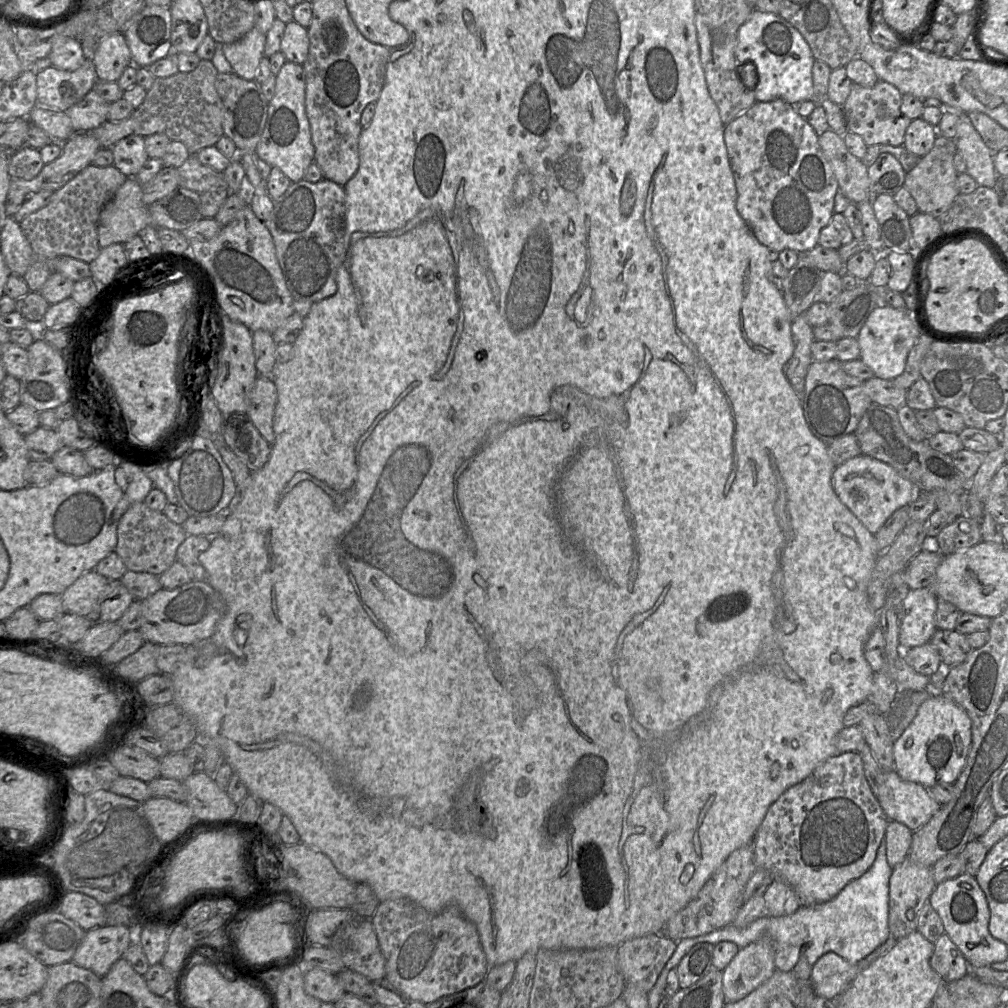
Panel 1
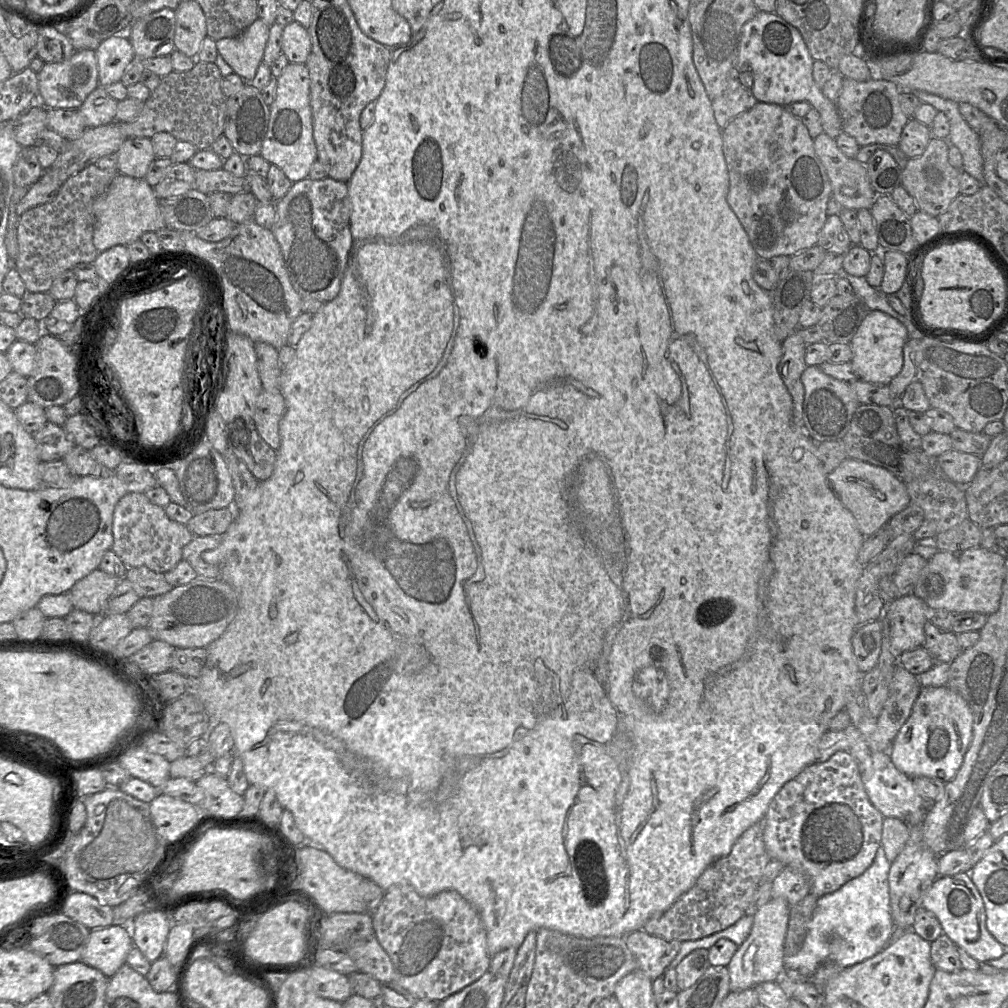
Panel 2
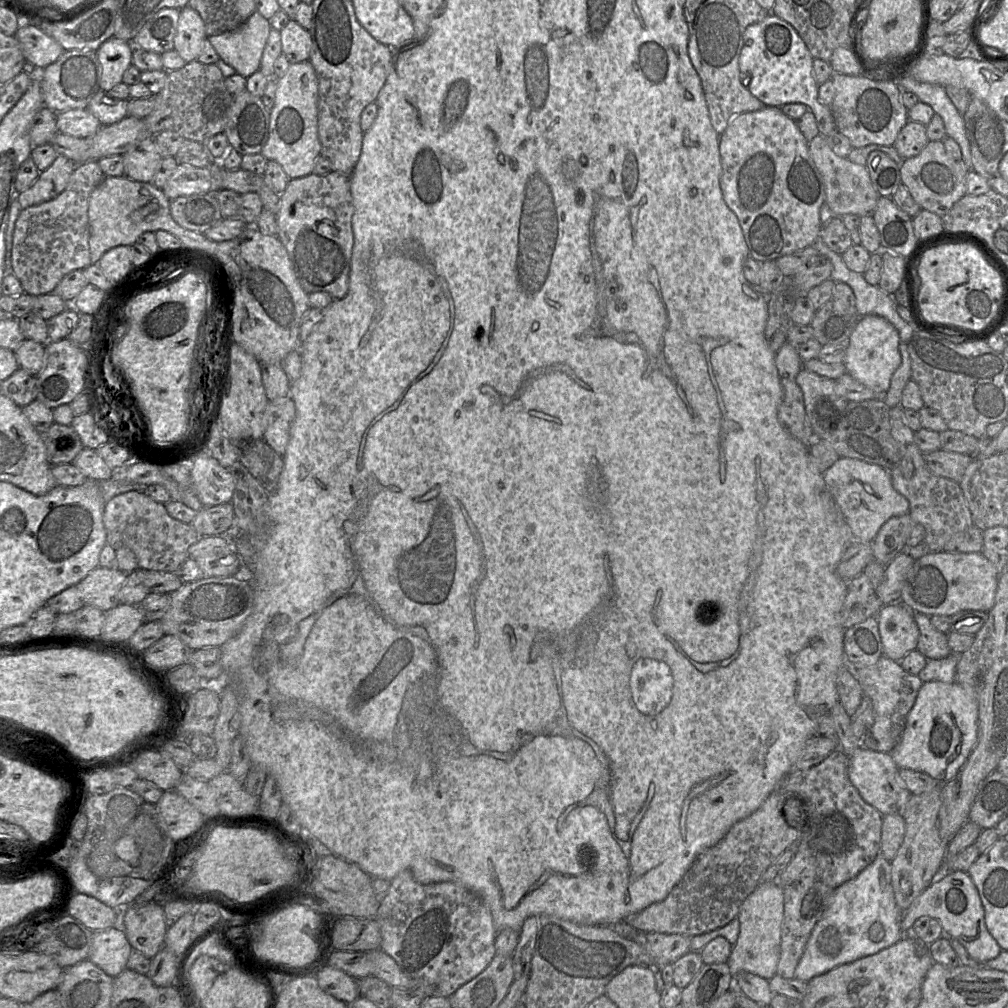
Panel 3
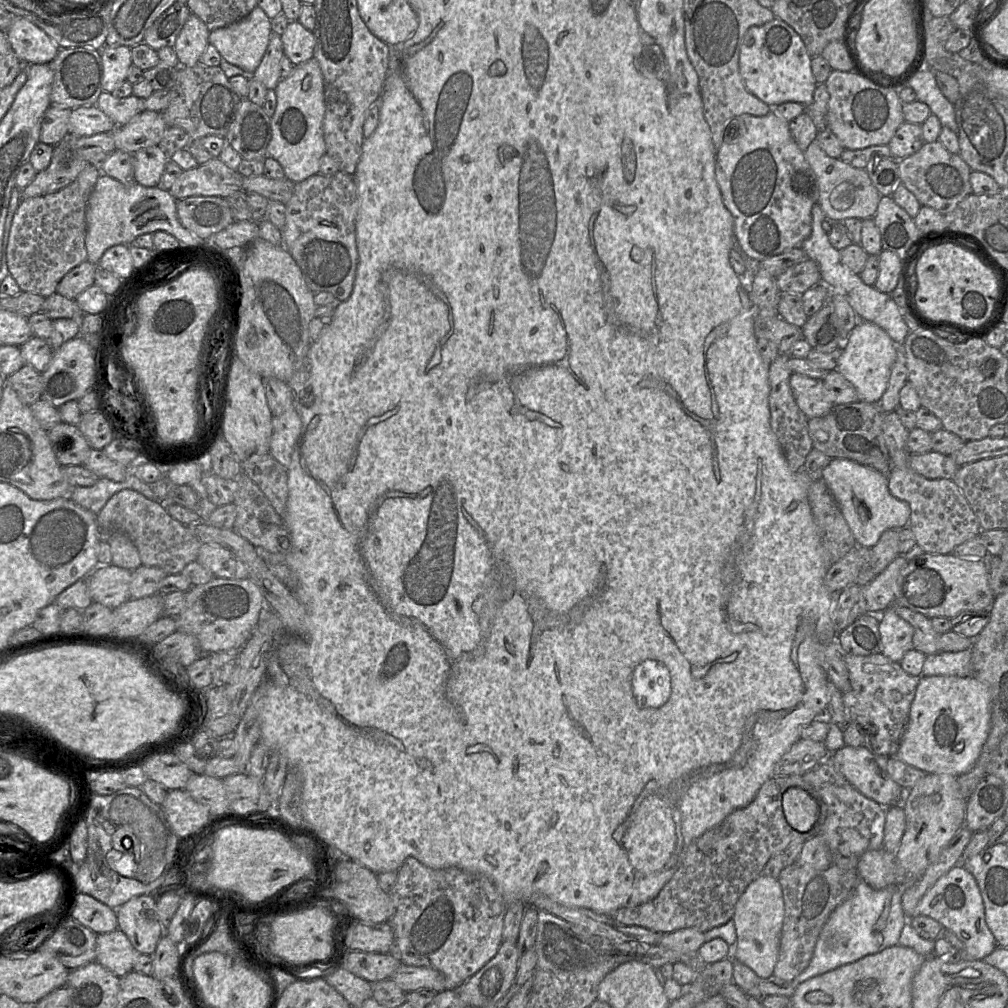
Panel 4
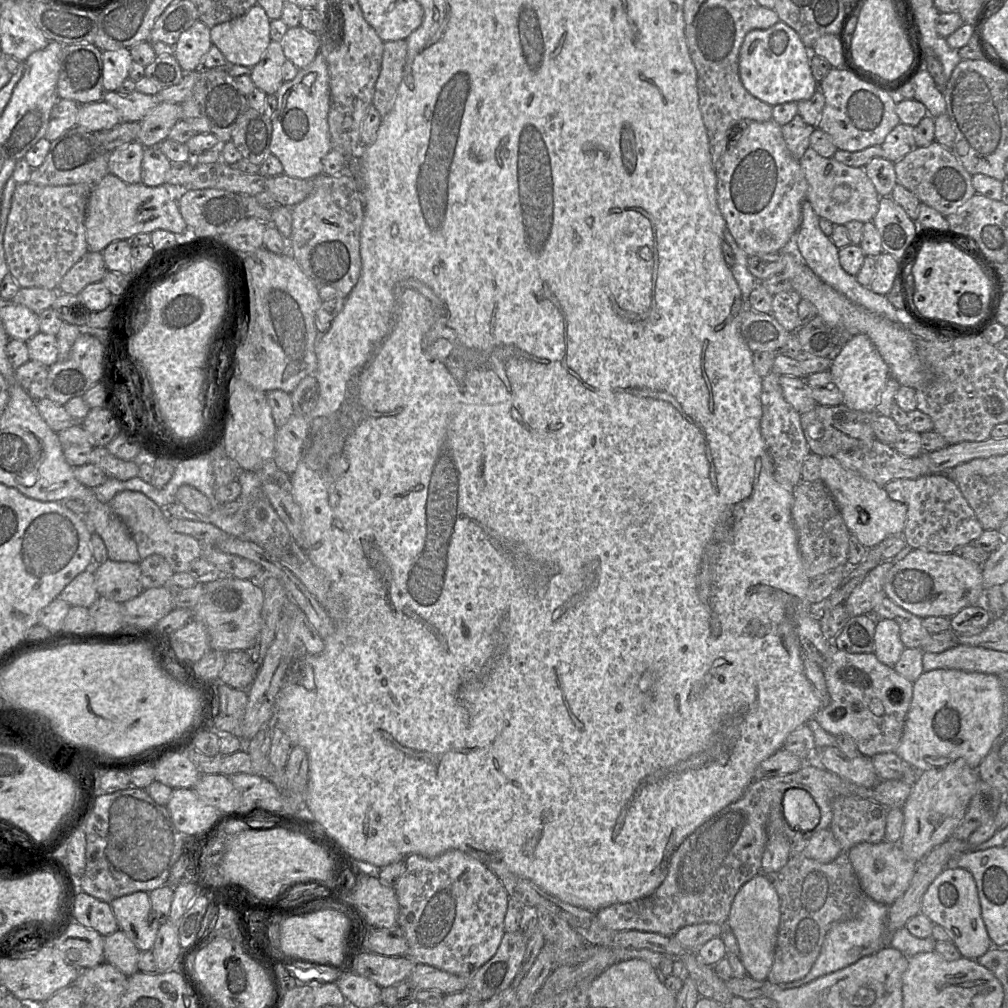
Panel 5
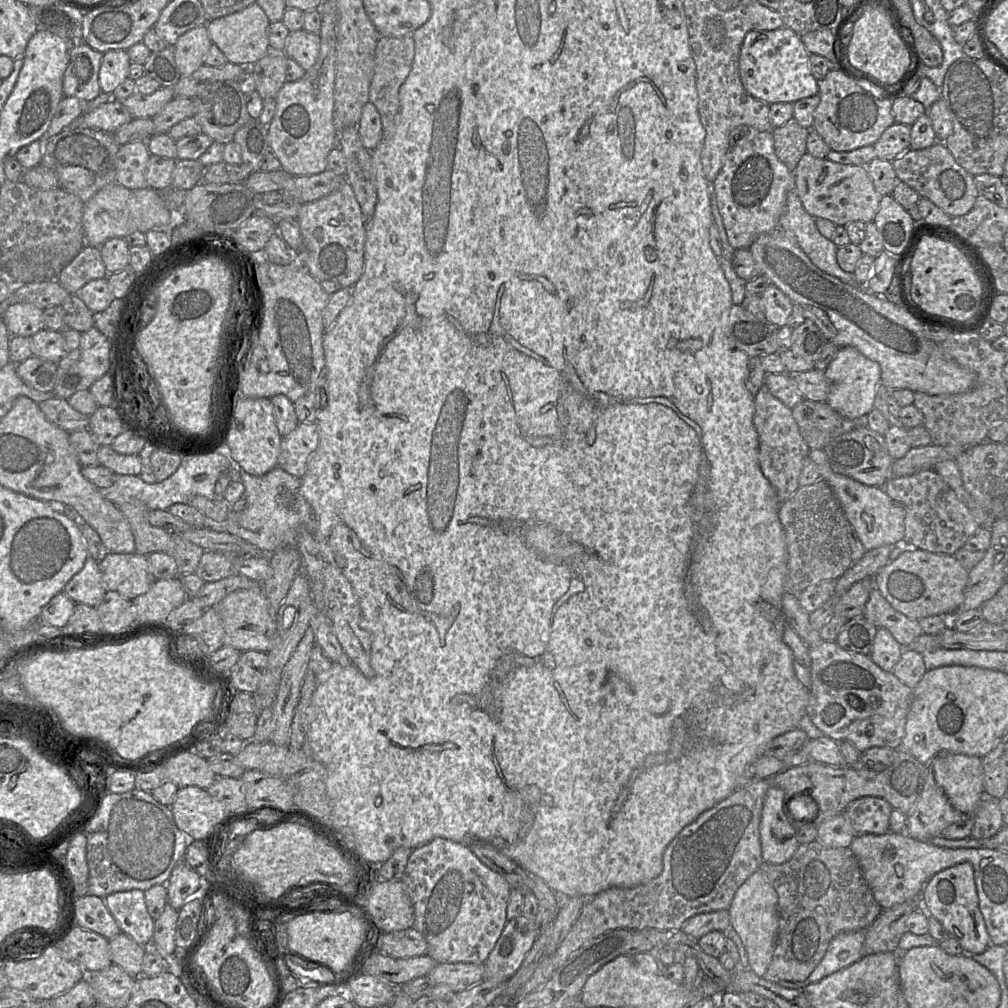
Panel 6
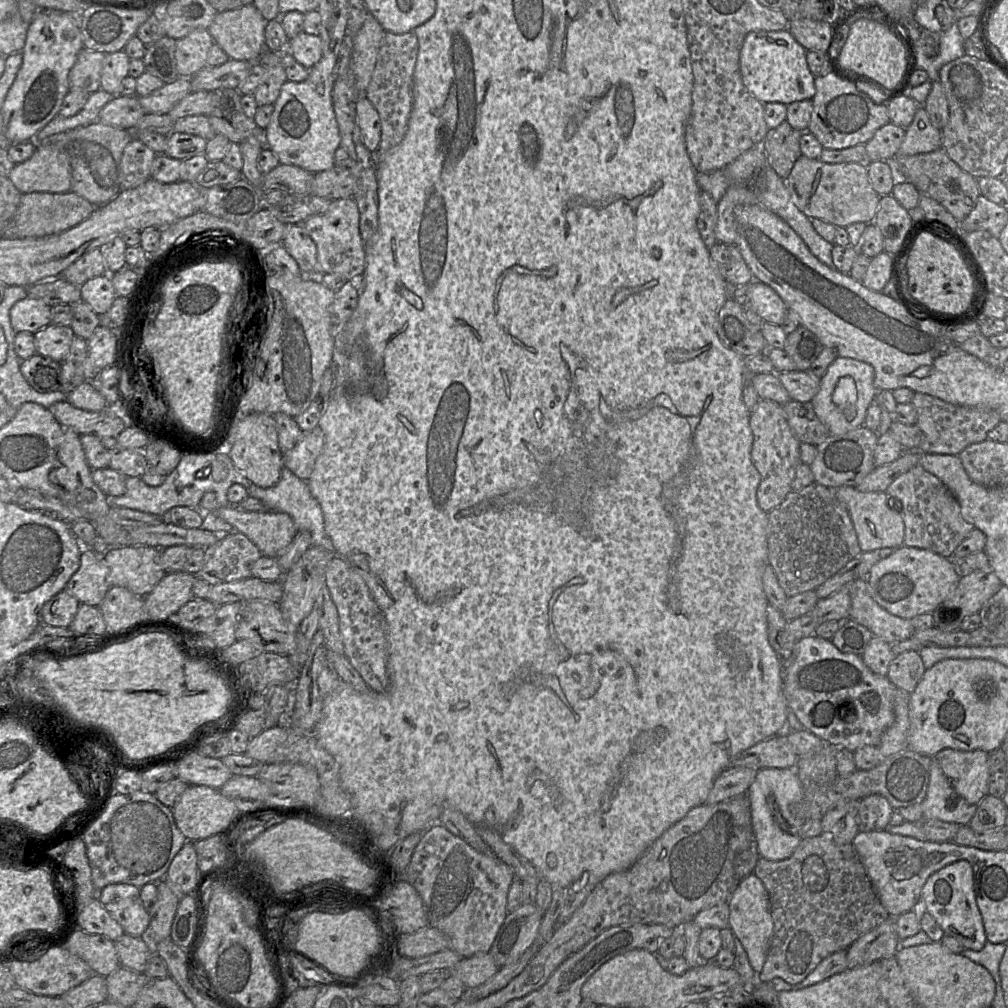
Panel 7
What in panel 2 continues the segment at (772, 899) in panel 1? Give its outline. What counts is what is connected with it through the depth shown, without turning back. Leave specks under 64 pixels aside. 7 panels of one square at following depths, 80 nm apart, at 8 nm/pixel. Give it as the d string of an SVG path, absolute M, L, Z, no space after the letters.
M785 866L772 882L771 897L784 898L789 905L793 905L810 892L809 878L795 869Z

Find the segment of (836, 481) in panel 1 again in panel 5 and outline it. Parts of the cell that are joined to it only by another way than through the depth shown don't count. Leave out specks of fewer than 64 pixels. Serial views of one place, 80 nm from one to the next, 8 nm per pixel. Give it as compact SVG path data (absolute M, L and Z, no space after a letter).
M833 456L822 457L820 481L825 484L836 502L850 534L868 550L891 535L903 533L907 506L891 499L883 486L843 467Z

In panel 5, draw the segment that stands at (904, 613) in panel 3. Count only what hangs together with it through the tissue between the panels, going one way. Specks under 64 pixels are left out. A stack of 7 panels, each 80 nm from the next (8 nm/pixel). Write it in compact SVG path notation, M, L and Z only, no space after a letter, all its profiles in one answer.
M878 619L874 638L874 654L877 659L889 667L894 667L905 649L897 622L892 619Z

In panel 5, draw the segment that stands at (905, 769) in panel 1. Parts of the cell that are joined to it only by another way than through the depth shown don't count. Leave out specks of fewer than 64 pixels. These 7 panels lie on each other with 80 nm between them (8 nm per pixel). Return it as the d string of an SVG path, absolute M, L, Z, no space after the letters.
M936 669L923 672L913 684L913 698L895 753L919 772L964 759L977 770L1007 725L998 675Z

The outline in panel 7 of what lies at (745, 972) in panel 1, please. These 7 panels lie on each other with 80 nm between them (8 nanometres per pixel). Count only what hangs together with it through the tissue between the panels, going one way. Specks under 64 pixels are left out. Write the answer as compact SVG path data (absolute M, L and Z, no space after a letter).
M753 873L739 880L728 900L729 927L741 941L751 967L758 974L761 972L773 935L773 919L767 890L763 882Z

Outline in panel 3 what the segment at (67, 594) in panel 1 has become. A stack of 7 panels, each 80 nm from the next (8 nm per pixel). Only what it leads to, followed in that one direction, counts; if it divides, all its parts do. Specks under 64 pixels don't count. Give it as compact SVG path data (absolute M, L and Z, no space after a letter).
M97 567L76 587L84 606L93 606L106 612L119 604L119 592L127 574L118 569Z

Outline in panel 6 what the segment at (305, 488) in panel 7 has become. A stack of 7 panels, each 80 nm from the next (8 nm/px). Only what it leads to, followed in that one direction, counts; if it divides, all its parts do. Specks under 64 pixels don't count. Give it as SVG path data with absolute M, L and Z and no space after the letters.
M276 466L263 476L239 471L239 481L245 488L245 509L237 513L229 511L227 519L221 522L205 517L204 528L237 536L257 547L263 554L272 554L283 547L295 547L297 532L301 527L313 534L314 515L300 494L300 479Z

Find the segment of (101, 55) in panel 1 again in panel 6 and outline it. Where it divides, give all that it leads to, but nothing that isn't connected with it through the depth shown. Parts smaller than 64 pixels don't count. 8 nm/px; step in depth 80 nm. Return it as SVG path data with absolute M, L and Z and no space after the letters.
M111 50L103 54L99 71L101 91L113 94L128 77L131 61L127 50Z

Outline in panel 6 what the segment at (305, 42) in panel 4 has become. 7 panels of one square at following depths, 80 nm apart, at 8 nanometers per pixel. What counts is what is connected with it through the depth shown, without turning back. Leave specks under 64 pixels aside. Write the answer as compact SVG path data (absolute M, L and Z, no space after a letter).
M304 29L289 32L286 39L285 53L296 61L305 71L315 64L320 51L320 34Z

